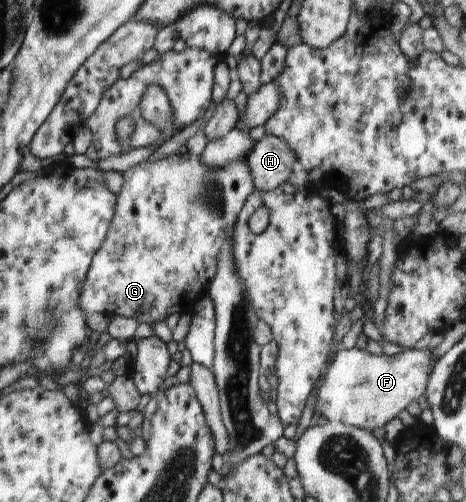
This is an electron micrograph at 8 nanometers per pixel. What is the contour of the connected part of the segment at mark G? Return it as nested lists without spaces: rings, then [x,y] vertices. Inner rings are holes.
[[[174,152],[172,155],[159,159],[148,159],[135,164],[131,169],[121,172],[124,182],[120,192],[116,194],[114,214],[105,238],[105,241],[98,248],[97,253],[91,260],[86,280],[83,280],[82,292],[80,293],[80,308],[85,316],[94,312],[103,312],[112,317],[118,314],[120,317],[132,317],[136,322],[154,326],[159,320],[167,319],[171,314],[193,314],[196,310],[196,303],[209,296],[209,286],[217,271],[217,256],[224,241],[229,238],[234,228],[239,212],[248,198],[248,195],[255,189],[250,174],[250,169],[245,159],[230,161],[225,166],[214,167],[204,164],[200,158],[188,152],[185,155]]]

